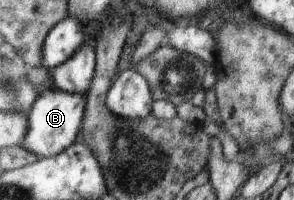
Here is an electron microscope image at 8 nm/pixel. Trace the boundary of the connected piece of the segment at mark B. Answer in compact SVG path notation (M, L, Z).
M51 85L43 86L39 91L40 94L27 112L28 130L22 146L43 159L58 154L75 143L78 130L82 128L87 95L64 92Z

